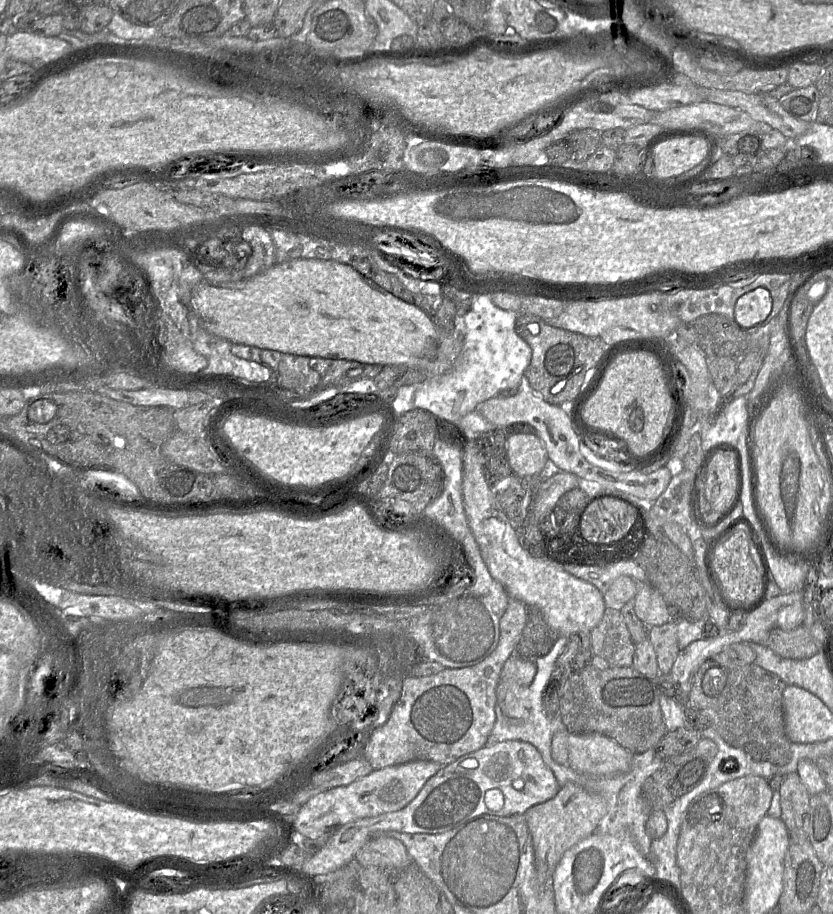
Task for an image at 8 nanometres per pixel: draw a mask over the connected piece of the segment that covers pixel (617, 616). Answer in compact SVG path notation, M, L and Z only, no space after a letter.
M606 608L590 637L593 655L604 658L611 667L632 666L635 644L620 610Z

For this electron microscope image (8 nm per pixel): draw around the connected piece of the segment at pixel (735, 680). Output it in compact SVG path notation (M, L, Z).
M720 652L706 659L697 670L688 696L688 706L705 713L710 719L710 726L729 745L744 749L755 761L783 766L791 759L791 742L786 735L783 710L783 691L786 686L777 675L756 663L737 665Z

